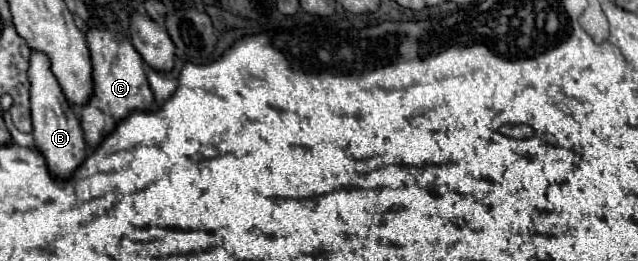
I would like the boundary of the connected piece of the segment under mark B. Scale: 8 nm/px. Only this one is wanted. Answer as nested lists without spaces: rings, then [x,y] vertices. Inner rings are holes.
[[[32,51],[28,79],[30,79],[32,125],[34,125],[36,147],[44,153],[52,175],[56,175],[58,179],[66,179],[86,159],[86,143],[84,143],[84,133],[82,133],[80,121],[76,117],[76,109],[68,103],[54,73],[50,71],[50,61],[48,61],[46,53]]]

